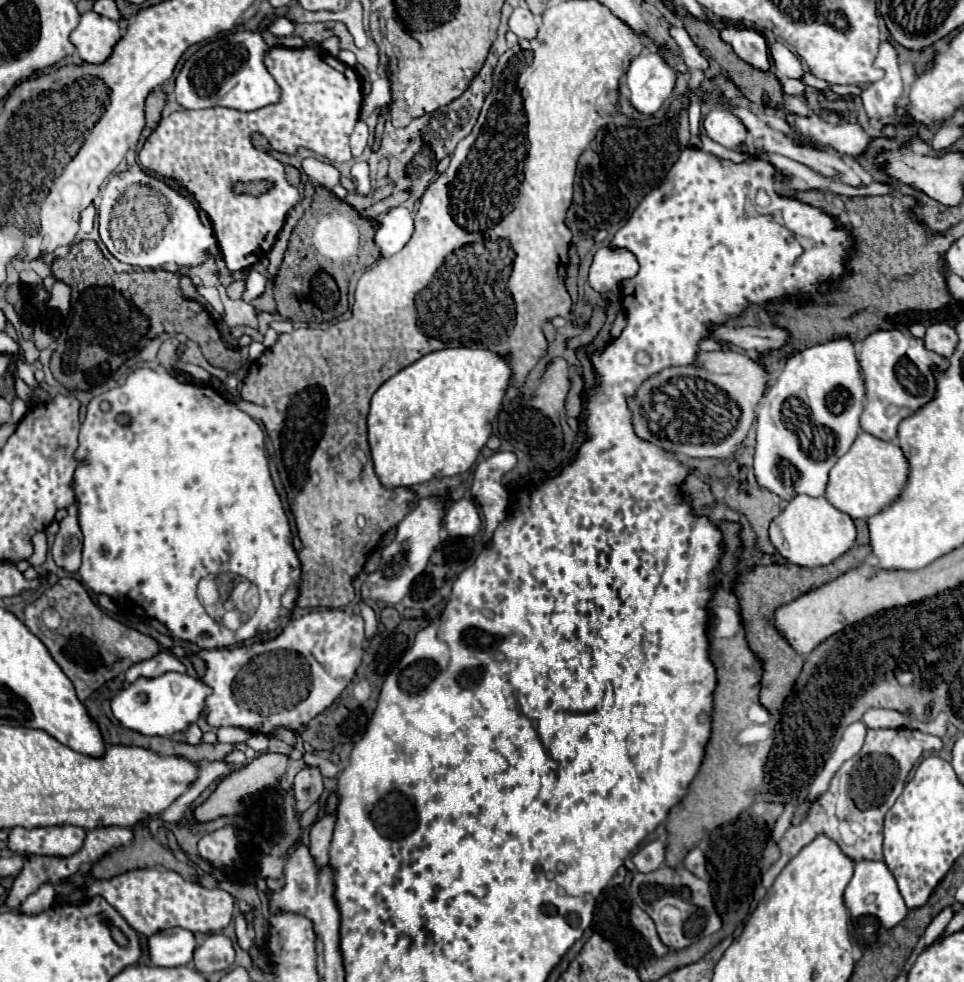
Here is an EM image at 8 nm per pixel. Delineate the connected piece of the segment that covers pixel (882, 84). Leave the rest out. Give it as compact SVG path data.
M881 39L879 53L875 57L875 67L883 69L885 77L877 83L867 85L861 91L861 99L869 115L871 127L881 129L885 123L895 123L895 109L905 93L897 65L897 53L887 39Z

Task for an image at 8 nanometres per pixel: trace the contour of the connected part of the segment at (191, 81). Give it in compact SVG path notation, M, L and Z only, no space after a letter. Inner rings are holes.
M235 31L219 35L191 55L175 79L177 103L185 109L229 107L237 111L257 111L275 105L281 99L279 85L263 65L267 43L257 31Z

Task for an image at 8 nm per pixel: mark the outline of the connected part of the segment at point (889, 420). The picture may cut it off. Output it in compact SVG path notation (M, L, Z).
M899 329L871 333L861 343L857 359L863 371L867 395L867 403L861 413L861 429L883 441L895 441L899 423L921 405L931 401L935 395L935 379L929 371L929 365L939 363L943 369L947 367L947 359L933 351L927 351L921 339L915 339L909 331Z

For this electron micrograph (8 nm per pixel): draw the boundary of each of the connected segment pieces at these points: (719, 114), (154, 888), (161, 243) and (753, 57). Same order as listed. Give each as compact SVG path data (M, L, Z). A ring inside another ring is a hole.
M713 107L703 119L705 133L723 147L737 149L747 139L747 127L743 121L725 107Z
M159 867L135 869L111 879L95 881L87 895L105 897L107 903L113 905L125 921L145 937L171 927L183 927L195 933L215 933L225 929L233 919L233 899L227 891L205 889L199 883L185 881L181 875L175 875L175 871Z
M123 171L113 177L101 195L99 235L109 253L121 263L141 269L157 269L163 263L197 265L215 243L213 231L199 221L199 209L191 197L165 185L147 173Z
M725 27L721 31L721 39L727 41L733 51L753 67L765 71L769 69L769 57L767 57L767 41L761 33L751 29L737 29L737 27Z

